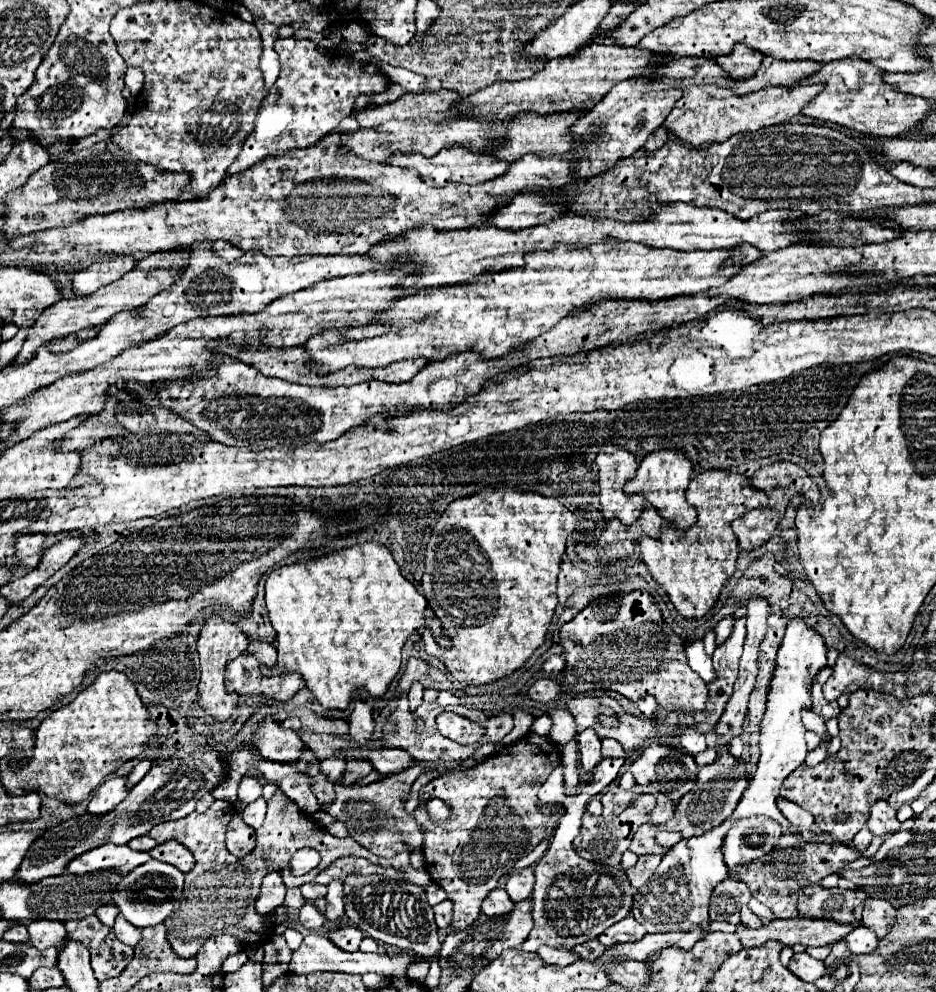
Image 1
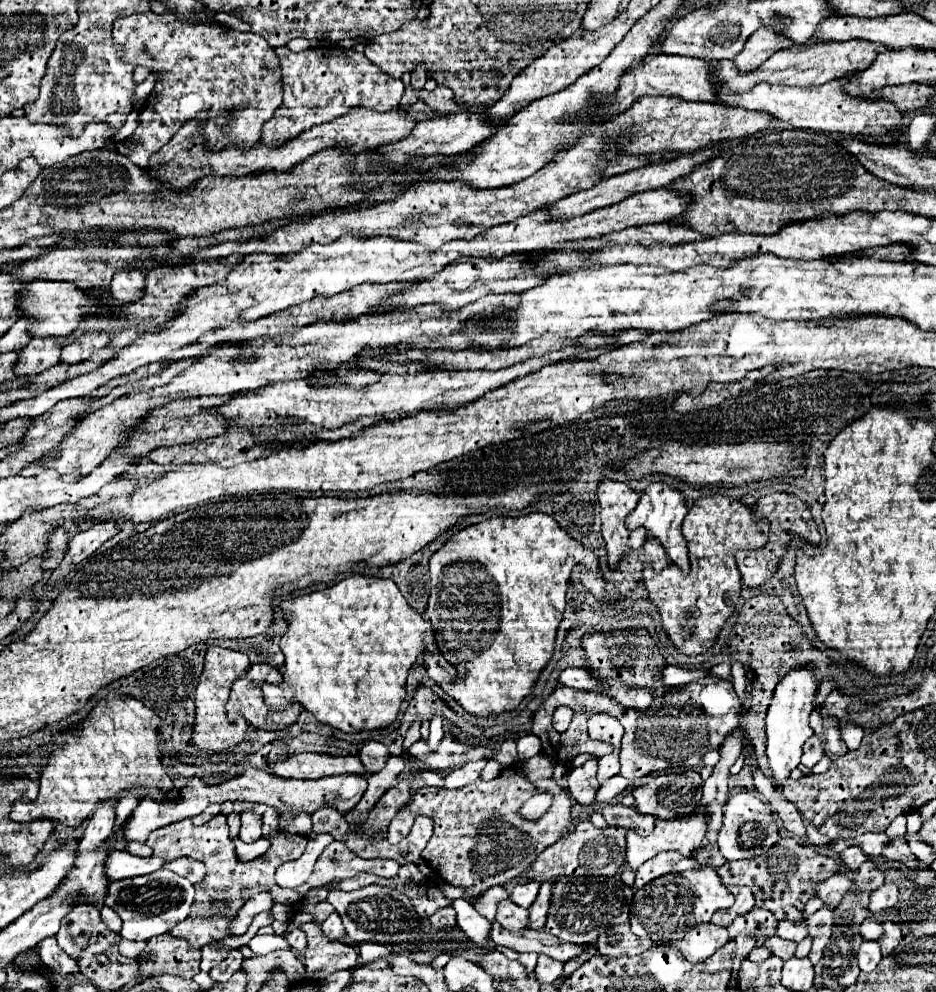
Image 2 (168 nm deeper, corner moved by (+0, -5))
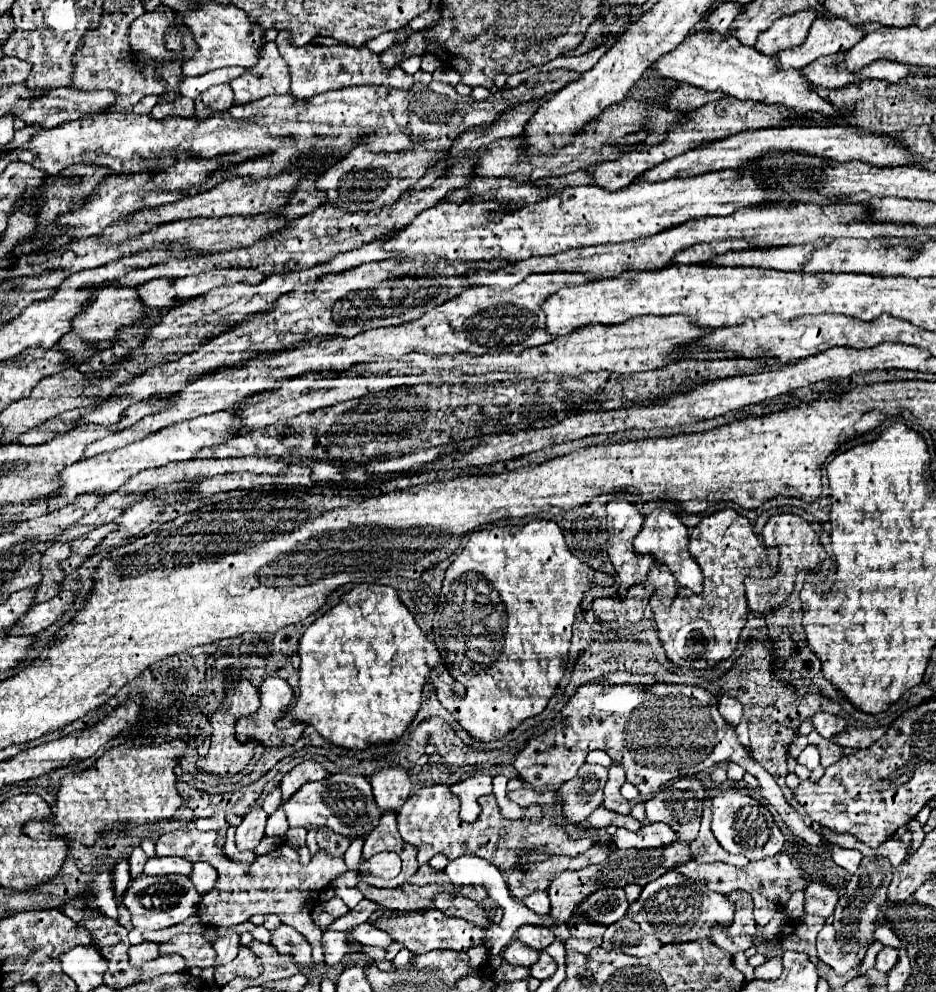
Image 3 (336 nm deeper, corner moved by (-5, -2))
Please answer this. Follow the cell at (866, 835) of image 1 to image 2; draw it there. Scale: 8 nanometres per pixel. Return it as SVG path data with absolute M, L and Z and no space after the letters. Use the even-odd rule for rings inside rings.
M847 847L845 851L839 853L839 859L847 869L855 871L863 861L867 861L867 855L861 851L861 847Z

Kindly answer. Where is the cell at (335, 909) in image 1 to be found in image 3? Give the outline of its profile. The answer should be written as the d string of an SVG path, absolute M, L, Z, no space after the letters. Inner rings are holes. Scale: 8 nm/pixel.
M326 930L322 936L322 944L324 944L324 954L326 954L326 964L334 966L338 964L344 954L348 952L348 932L334 932L334 930Z

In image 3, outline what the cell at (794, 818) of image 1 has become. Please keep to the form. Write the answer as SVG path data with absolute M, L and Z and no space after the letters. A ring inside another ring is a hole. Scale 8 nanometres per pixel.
M584 684L568 698L568 704L552 720L552 726L532 736L528 746L518 754L514 768L534 788L562 786L576 776L592 748L600 748L612 760L618 760L626 770L626 780L632 782L644 798L678 776L694 776L720 762L736 762L760 782L764 800L776 808L796 838L808 844L824 844L822 836L806 828L800 814L784 800L776 780L754 760L752 752L738 742L736 728L718 712L718 696L702 686L656 684L652 688L640 688L636 684Z

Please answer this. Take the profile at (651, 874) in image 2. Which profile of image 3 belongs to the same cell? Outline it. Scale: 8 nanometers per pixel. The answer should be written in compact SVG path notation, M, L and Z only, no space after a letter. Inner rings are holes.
M778 852L776 856L772 856L768 860L752 860L752 862L748 862L746 868L730 866L724 862L698 864L696 860L690 860L688 864L680 864L672 870L678 874L684 874L688 878L694 878L694 880L698 880L698 878L706 880L710 890L716 890L722 894L730 894L734 890L746 890L754 900L754 908L766 908L770 902L776 908L784 908L796 890L804 890L808 886L808 880L802 876L802 870L792 866L792 860L786 852Z

